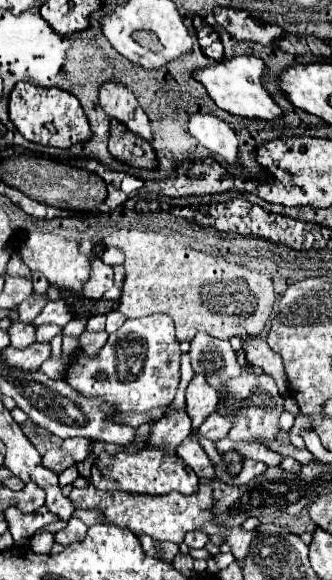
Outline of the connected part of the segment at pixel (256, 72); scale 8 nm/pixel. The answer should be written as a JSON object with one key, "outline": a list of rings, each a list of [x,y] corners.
{"outline":[[[241,55],[241,57],[233,57],[233,59],[225,59],[225,61],[215,61],[203,69],[195,69],[191,73],[191,77],[195,81],[199,81],[207,95],[213,99],[213,103],[231,113],[231,115],[239,115],[239,117],[257,117],[257,119],[275,119],[281,115],[281,109],[277,107],[277,103],[273,101],[273,97],[261,87],[261,77],[263,77],[263,61],[253,57],[253,55]]]}

